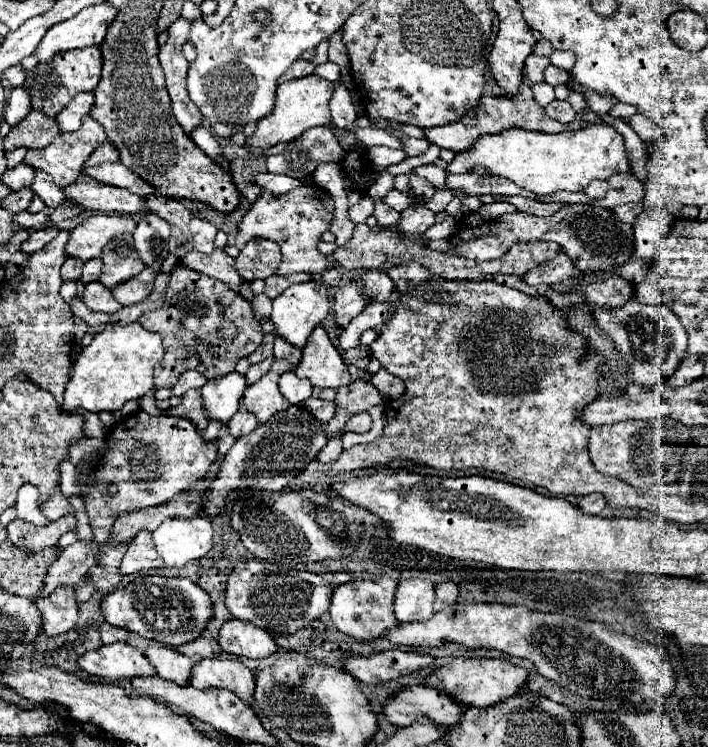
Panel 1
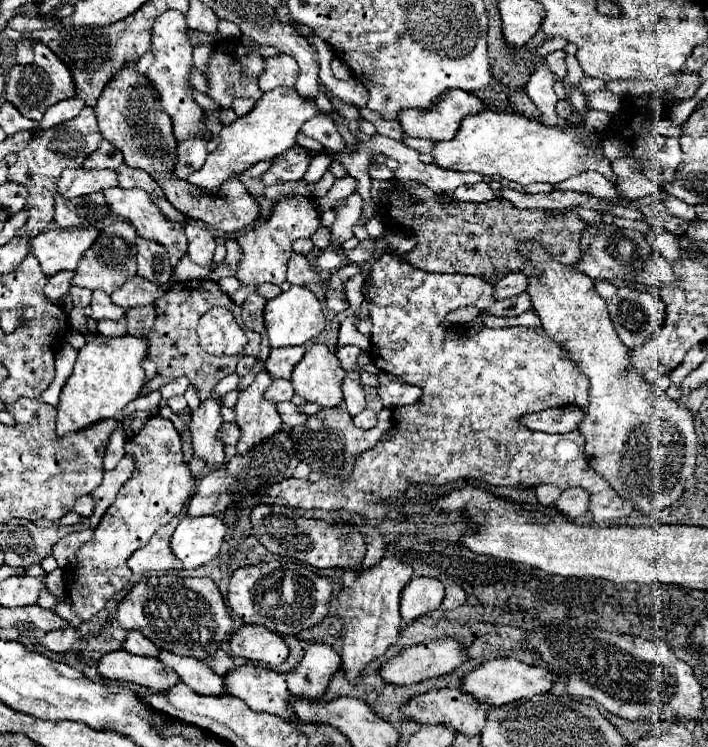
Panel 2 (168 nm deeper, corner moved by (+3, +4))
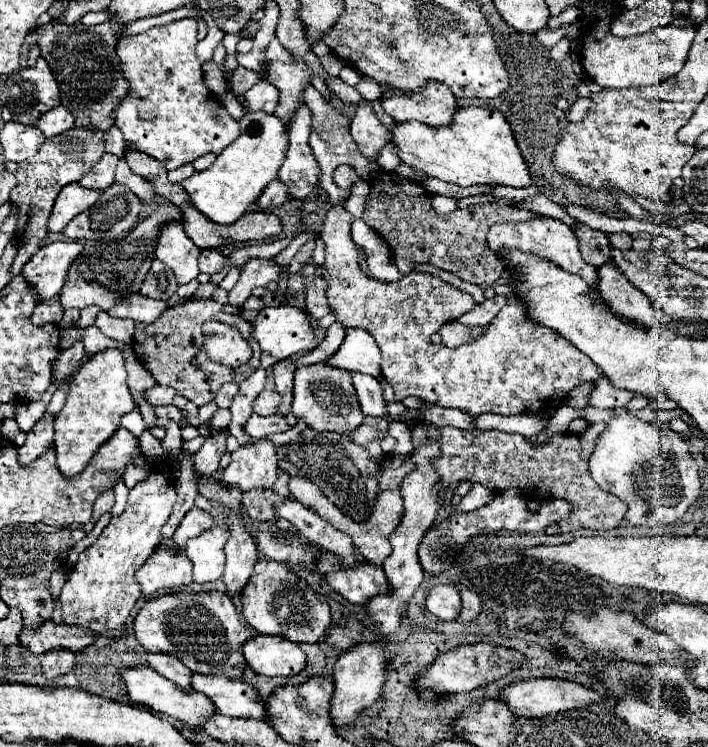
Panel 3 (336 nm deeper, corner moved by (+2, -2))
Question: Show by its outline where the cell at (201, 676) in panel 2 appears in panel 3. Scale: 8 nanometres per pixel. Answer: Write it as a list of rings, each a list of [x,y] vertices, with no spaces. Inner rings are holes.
[[[193,675],[193,689],[207,695],[219,713],[227,717],[245,717],[269,721],[265,703],[257,689],[241,679],[217,677],[217,675]]]

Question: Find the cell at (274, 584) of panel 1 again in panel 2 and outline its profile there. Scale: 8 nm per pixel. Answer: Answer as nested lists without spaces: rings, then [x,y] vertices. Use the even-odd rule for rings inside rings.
[[[268,561],[260,565],[240,567],[228,583],[226,603],[244,621],[264,625],[278,635],[296,635],[314,627],[328,615],[332,599],[332,581],[318,575],[302,561]]]

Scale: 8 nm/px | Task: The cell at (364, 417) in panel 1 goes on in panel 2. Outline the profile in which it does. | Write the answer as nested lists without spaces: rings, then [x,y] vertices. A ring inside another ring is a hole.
[[[364,409],[362,413],[354,415],[354,425],[360,429],[370,429],[376,425],[376,413],[372,409]]]

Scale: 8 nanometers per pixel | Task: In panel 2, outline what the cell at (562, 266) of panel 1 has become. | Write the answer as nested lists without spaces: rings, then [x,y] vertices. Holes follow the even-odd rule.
[[[522,271],[508,273],[508,275],[504,275],[504,277],[494,285],[494,289],[496,289],[494,295],[496,295],[496,299],[514,297],[514,295],[526,291],[528,283],[530,283],[530,277],[528,277],[526,273],[522,273]]]

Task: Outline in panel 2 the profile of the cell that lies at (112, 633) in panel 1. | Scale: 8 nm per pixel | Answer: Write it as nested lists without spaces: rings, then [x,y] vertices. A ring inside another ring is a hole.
[[[130,629],[124,641],[124,651],[134,653],[134,655],[148,655],[148,657],[158,657],[158,649],[154,647],[154,643],[150,639],[146,639],[144,635],[140,635],[140,631]]]

